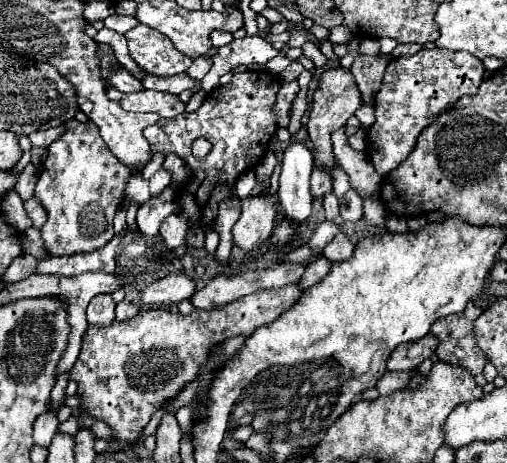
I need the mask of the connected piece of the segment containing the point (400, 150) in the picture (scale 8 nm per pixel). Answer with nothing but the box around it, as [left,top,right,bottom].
[367,49,485,175]

